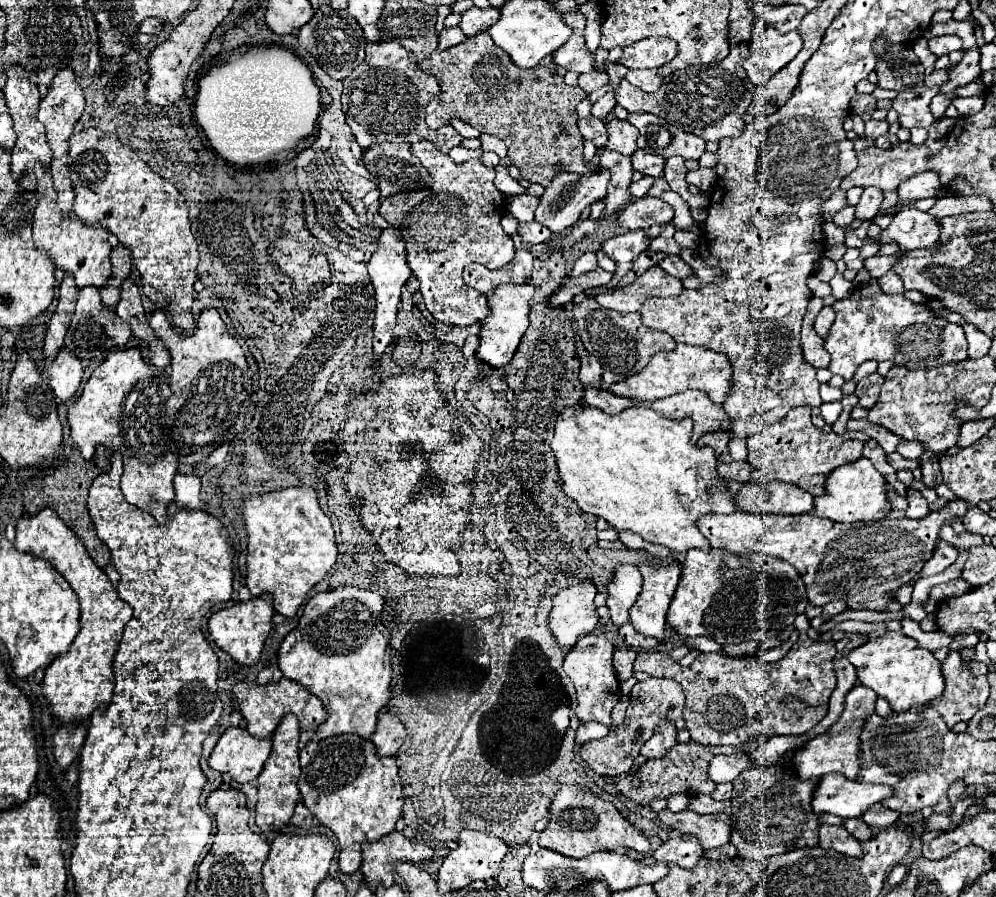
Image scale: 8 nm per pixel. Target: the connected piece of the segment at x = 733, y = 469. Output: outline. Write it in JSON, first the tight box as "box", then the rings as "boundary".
{"box":[718,460,752,484],"boundary":[[[746,460],[730,462],[730,464],[718,462],[718,474],[744,484],[744,482],[748,482],[752,478],[752,468],[750,468],[750,462],[746,462]]]}

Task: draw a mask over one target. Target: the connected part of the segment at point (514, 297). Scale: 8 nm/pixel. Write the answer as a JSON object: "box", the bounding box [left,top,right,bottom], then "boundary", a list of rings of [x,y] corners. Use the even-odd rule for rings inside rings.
{"box":[476,284,534,366],"boundary":[[[500,284],[494,294],[490,296],[490,316],[481,322],[480,346],[476,350],[476,356],[490,364],[490,366],[504,366],[508,360],[512,360],[516,346],[520,344],[520,338],[524,336],[528,328],[528,312],[530,312],[530,298],[534,296],[532,284]]]}

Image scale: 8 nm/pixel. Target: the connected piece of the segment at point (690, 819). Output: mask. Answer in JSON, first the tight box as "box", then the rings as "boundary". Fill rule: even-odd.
{"box":[658,808,730,850],"boundary":[[[664,808],[658,818],[672,830],[678,830],[682,834],[694,834],[700,844],[710,850],[710,848],[718,848],[730,842],[730,818],[728,814],[696,814],[692,810],[684,810],[684,812],[670,812],[668,808]]]}

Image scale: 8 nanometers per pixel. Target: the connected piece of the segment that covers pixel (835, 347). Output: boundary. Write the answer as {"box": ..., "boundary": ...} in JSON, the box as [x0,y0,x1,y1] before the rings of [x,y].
{"box":[824,286,968,382],"boundary":[[[880,286],[856,288],[848,298],[836,300],[832,308],[836,320],[824,346],[832,358],[828,370],[840,374],[844,382],[852,380],[856,366],[864,360],[890,360],[908,370],[932,370],[966,358],[968,344],[962,326],[952,324],[942,316],[934,316],[926,304],[914,304],[902,296],[888,296]]]}

